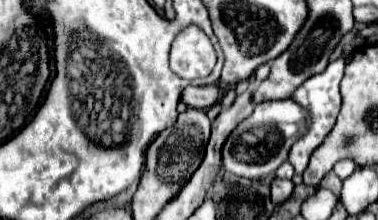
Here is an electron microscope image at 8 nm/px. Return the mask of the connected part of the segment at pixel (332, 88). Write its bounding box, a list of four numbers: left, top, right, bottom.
[289,58,345,174]

